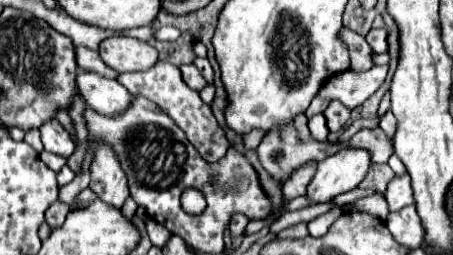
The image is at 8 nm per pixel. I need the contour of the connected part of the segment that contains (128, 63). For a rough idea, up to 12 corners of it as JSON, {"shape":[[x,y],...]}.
{"shape":[[116,35],[100,57],[118,73],[146,71],[158,51],[146,41]]}

